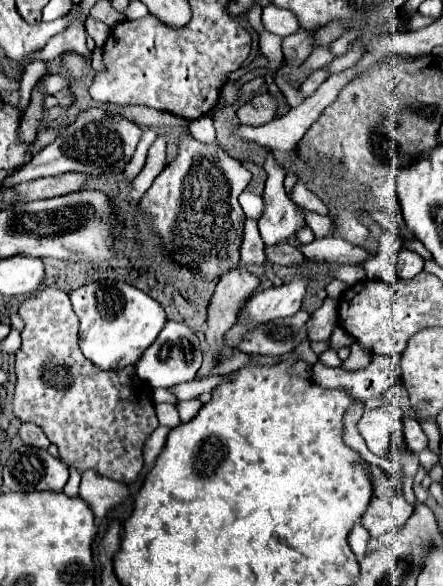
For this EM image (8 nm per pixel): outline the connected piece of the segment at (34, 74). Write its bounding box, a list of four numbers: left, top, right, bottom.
[18,60,48,110]

